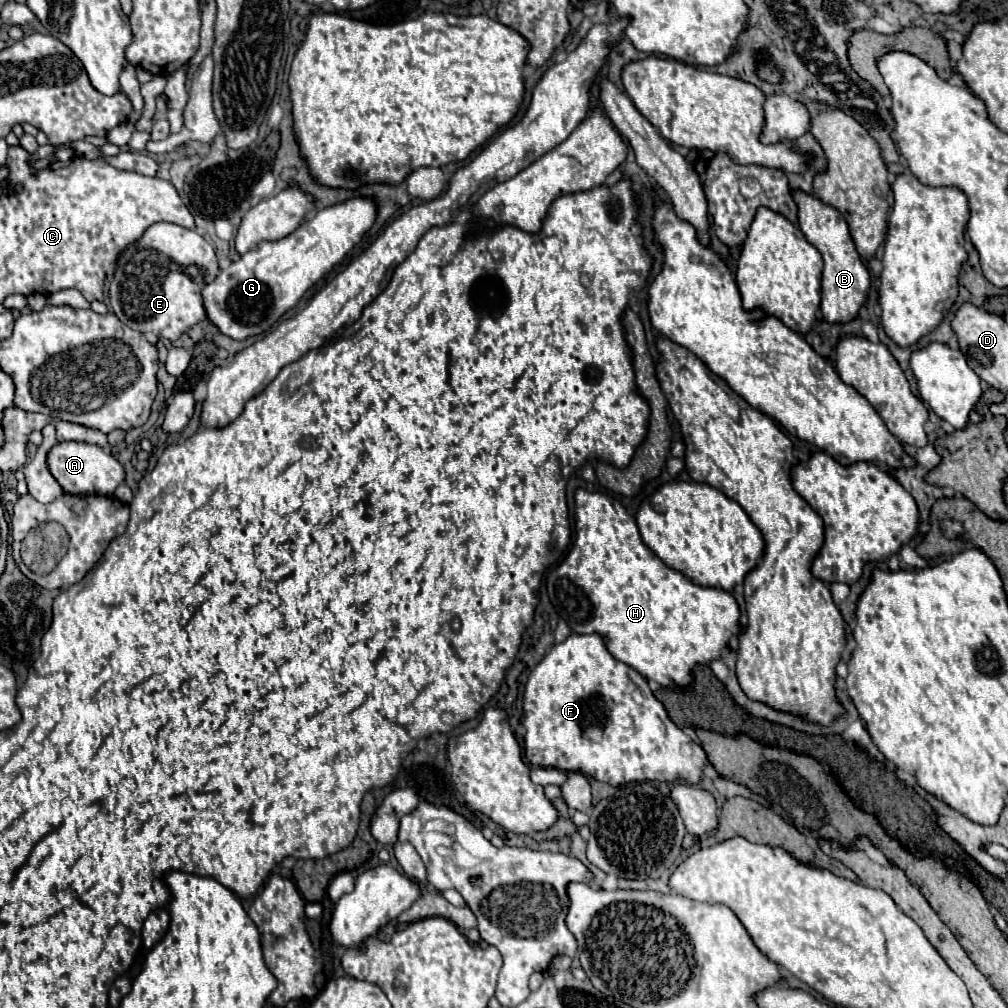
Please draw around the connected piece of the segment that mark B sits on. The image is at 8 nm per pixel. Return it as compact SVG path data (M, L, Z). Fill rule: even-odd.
M793 190L795 202L799 206L799 228L803 236L821 252L825 268L823 268L823 292L821 292L821 312L827 322L851 322L859 316L861 306L865 304L865 296L871 288L869 270L861 262L855 244L847 232L847 222L839 214L839 210L825 206L811 194L801 190Z

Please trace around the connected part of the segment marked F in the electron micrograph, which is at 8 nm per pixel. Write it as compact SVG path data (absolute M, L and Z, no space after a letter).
M571 634L565 642L555 644L551 648L551 652L545 654L545 658L535 666L535 670L529 674L529 680L525 684L525 694L523 694L523 728L525 728L525 756L533 766L551 766L551 768L565 770L565 772L581 772L599 782L607 782L611 786L623 786L629 782L677 782L677 780L689 782L689 784L699 784L703 770L709 764L703 748L671 722L667 710L655 700L655 696L651 692L647 692L645 680L631 666L627 666L625 662L611 656L611 652L607 650L607 646L599 634L589 634L589 636Z

